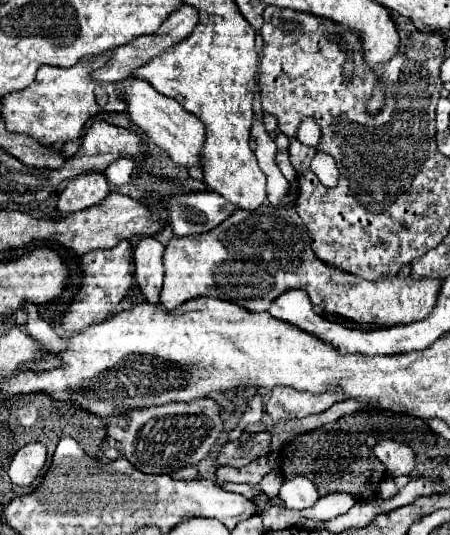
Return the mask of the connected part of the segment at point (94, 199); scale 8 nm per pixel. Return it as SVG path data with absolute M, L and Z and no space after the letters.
M84 173L78 179L72 179L60 195L58 209L62 213L82 211L86 207L98 205L110 193L110 185L106 189L104 173Z

